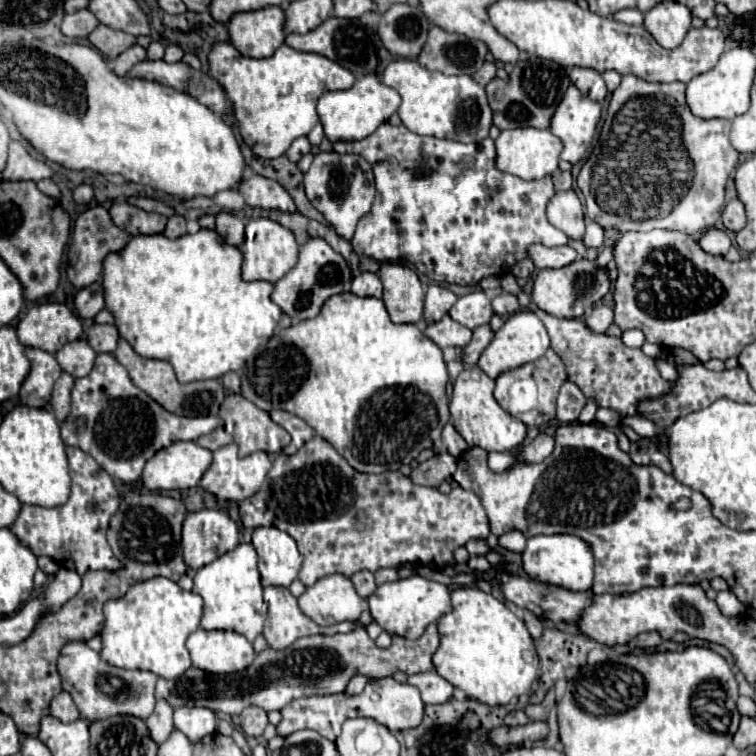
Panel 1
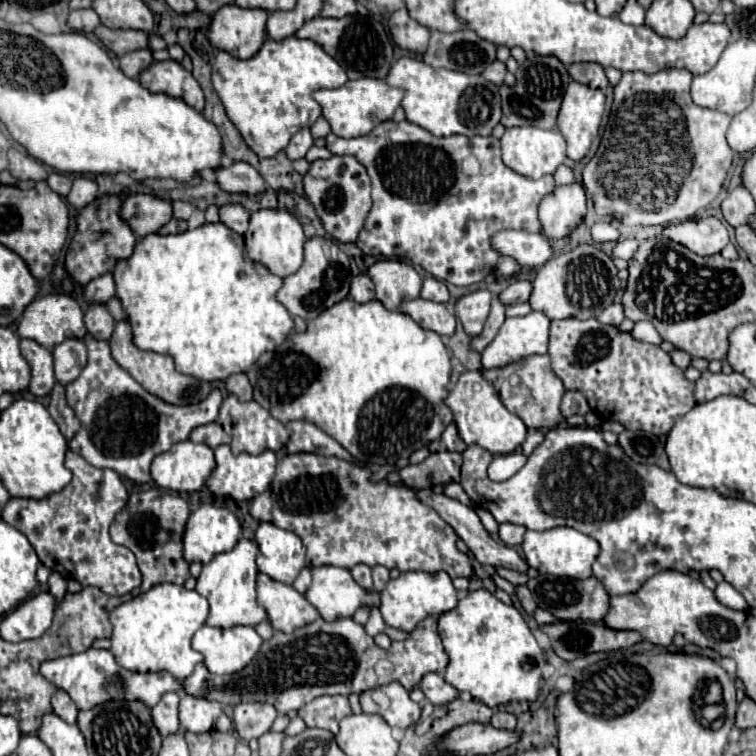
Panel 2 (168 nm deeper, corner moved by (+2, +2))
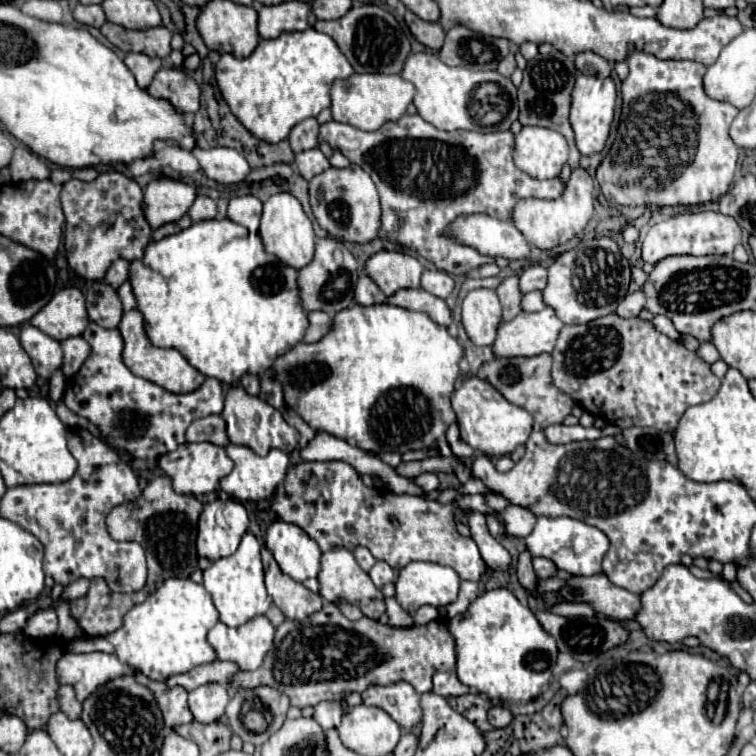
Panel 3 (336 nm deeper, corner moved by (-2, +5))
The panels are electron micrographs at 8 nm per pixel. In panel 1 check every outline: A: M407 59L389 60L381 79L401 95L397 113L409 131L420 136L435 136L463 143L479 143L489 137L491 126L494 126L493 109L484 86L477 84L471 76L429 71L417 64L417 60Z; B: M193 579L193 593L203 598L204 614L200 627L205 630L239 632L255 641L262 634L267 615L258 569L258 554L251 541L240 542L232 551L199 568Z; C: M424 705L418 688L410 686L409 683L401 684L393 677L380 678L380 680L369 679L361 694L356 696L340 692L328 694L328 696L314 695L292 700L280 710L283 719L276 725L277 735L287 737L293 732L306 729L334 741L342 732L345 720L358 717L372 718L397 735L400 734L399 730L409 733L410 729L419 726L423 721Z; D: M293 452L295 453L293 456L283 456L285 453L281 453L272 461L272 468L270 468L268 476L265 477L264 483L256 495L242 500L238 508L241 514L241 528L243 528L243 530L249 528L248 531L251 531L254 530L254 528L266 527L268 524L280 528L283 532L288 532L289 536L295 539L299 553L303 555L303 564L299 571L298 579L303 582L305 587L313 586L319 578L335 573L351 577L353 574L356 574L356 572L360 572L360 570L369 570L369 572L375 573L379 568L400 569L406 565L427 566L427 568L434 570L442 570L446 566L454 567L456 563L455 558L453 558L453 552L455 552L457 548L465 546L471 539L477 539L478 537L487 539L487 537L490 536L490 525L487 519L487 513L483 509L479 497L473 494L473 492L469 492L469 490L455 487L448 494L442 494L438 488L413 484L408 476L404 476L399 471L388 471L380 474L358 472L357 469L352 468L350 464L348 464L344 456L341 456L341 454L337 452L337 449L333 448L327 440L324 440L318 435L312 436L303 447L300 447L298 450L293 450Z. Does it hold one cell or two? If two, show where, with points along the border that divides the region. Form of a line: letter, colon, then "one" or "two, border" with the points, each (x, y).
A: one
B: one
C: one
D: one

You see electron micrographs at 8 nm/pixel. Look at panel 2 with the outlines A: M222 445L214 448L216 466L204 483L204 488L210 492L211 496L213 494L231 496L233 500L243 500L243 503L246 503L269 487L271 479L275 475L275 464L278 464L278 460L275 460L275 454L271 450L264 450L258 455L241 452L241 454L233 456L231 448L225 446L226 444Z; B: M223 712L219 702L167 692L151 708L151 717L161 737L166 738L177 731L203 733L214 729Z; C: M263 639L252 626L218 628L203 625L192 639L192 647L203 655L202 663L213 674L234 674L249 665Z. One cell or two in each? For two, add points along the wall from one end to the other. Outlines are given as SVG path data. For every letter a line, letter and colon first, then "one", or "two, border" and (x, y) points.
A: one
B: two, border (181, 694), (177, 706), (177, 719), (180, 730)
C: one

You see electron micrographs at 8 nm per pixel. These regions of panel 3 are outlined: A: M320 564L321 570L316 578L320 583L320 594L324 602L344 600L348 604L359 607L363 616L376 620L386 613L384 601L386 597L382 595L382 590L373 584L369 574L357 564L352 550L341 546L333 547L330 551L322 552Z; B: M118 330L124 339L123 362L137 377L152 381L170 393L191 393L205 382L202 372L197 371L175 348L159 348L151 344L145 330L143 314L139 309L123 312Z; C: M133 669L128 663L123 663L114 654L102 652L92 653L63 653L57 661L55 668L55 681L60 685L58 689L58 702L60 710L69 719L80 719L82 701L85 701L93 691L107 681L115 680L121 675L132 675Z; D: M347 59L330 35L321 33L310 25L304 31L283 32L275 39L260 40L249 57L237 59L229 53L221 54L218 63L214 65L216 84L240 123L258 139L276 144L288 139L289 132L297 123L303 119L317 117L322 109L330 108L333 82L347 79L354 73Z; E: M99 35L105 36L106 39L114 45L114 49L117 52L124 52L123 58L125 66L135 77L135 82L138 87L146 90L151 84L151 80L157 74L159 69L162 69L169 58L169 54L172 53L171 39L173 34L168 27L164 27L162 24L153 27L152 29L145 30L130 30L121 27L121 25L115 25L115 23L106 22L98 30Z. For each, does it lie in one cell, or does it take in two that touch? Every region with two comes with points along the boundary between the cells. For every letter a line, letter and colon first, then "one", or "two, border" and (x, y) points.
A: one
B: one
C: two, border (60, 685), (68, 684), (74, 690), (76, 698), (81, 702)
D: one
E: two, border (125, 54), (130, 51), (143, 52), (151, 56), (158, 56), (165, 62)

